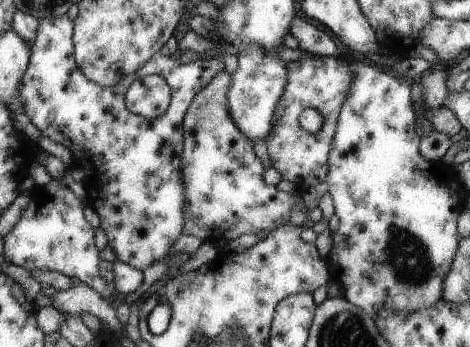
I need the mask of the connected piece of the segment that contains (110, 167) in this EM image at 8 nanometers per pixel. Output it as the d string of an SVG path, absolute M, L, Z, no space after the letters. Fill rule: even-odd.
M54 16L53 18L42 18L37 19L37 30L33 42L28 47L30 53L27 66L25 67L25 72L21 75L18 85L16 86L16 97L19 101L19 105L22 106L22 113L29 118L29 121L39 130L41 136L48 137L51 141L59 143L71 153L71 159L73 160L72 166L81 167L84 172L84 188L86 191L85 202L90 205L90 207L99 216L100 224L99 228L105 232L107 236L107 244L111 247L115 258L130 267L137 270L144 270L150 267L154 262L162 259L167 253L168 248L175 242L175 239L182 234L182 228L184 225L184 195L183 195L183 179L181 179L181 153L183 150L183 131L182 122L189 106L191 99L218 73L220 70L224 69L223 64L210 56L207 59L194 60L189 63L179 63L177 55L161 55L161 53L156 52L154 55L148 58L138 69L135 69L132 73L125 75L120 78L114 85L110 87L100 87L94 82L89 82L79 71L77 65L72 59L72 21L69 17ZM148 74L156 74L157 76L163 77L166 80L167 86L170 88L170 101L165 112L159 117L154 119L146 119L142 116L131 114L124 105L124 96L129 85L139 77L147 76Z

